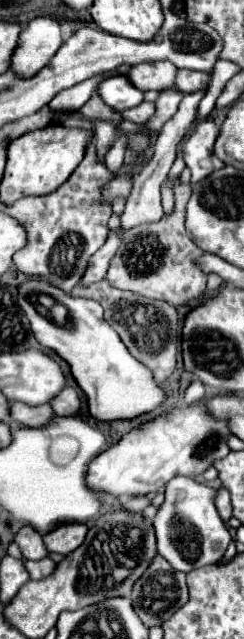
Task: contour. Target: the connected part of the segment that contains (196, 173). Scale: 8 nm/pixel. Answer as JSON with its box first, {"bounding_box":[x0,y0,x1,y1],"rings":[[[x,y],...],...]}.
{"bounding_box":[184,121,224,183],"rings":[[[200,121],[190,139],[184,145],[184,161],[192,171],[192,183],[200,183],[212,171],[224,167],[224,163],[214,155],[214,141],[218,137],[218,127],[214,121]]]}

